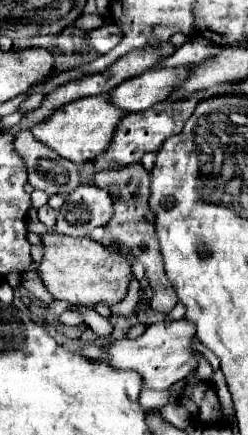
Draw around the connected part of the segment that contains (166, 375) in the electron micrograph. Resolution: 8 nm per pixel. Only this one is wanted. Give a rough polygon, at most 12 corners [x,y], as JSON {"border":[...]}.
{"border":[[151,324],[137,340],[103,346],[115,370],[135,370],[143,388],[167,390],[183,380],[193,326]]}

